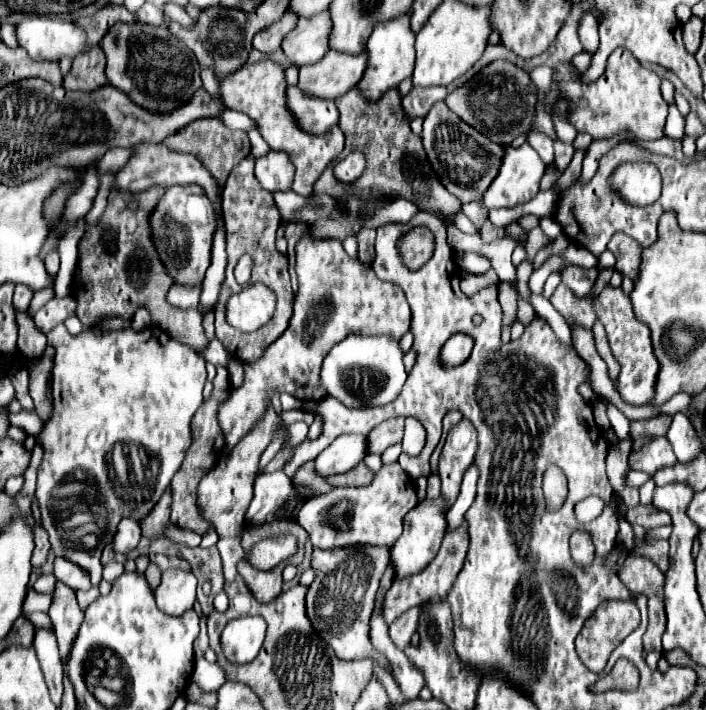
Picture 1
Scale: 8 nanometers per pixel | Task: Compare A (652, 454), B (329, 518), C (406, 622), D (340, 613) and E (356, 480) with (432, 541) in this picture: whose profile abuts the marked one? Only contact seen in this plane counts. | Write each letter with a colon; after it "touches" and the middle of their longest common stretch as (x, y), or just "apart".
A: apart
B: touches (402, 525)
C: apart
D: touches (389, 557)
E: apart

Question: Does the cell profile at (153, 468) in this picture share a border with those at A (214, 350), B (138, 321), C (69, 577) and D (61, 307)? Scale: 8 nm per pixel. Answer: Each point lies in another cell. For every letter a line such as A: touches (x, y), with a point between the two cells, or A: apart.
A: touches (201, 356)
B: touches (141, 329)
C: touches (77, 566)
D: touches (54, 327)

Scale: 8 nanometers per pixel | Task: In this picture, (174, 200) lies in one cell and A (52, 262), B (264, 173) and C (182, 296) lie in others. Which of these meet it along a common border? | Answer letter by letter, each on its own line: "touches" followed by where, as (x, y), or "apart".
A: apart
B: apart
C: touches (187, 284)

